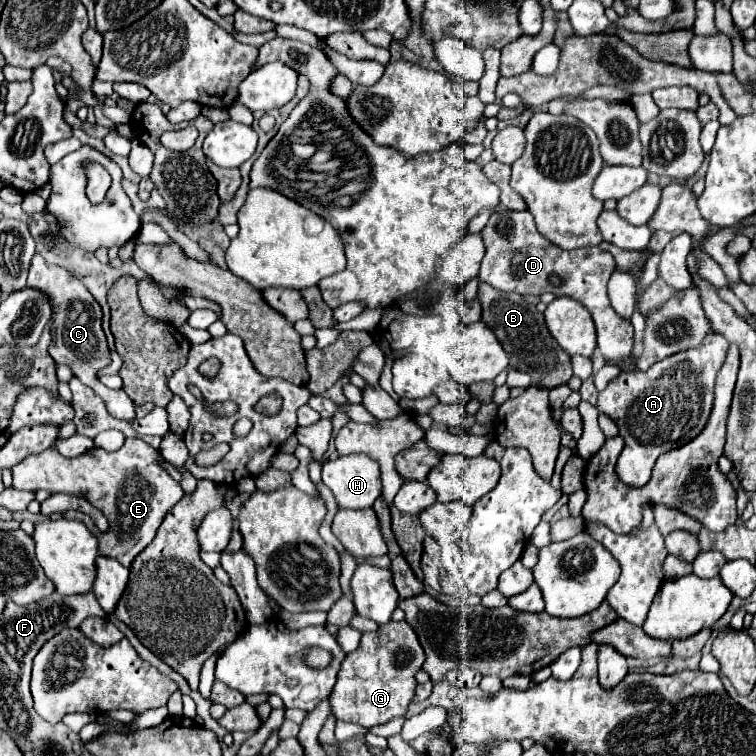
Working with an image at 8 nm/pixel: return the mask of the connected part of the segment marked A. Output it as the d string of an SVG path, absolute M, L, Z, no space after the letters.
M711 330L701 346L677 352L645 372L621 372L619 378L611 380L607 388L599 392L597 410L617 422L619 436L625 440L625 448L615 466L617 476L625 484L647 484L657 456L681 448L705 428L713 408L715 376L725 362L727 348L729 342Z

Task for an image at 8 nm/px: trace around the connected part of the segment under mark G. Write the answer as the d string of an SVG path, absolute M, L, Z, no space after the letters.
M405 620L389 622L377 632L365 632L359 648L343 660L337 674L337 684L329 696L335 718L371 728L397 716L405 716L417 688L415 674L421 670L423 662L425 654L419 638Z

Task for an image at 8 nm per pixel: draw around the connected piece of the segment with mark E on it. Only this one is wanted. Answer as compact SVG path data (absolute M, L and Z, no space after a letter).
M127 438L125 444L115 452L93 448L71 460L63 458L55 448L49 448L35 456L26 457L11 468L11 472L13 486L17 490L73 494L73 488L81 488L81 492L89 494L89 502L99 508L107 520L111 518L111 530L97 534L99 554L115 558L129 568L135 556L153 540L171 506L185 494L181 484L157 464L159 458L161 454L141 438Z

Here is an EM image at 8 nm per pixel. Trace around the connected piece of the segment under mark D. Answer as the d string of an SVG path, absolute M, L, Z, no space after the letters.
M497 210L489 218L481 234L487 248L479 270L481 282L487 282L501 292L537 296L553 292L555 296L569 296L573 300L579 300L593 316L597 328L597 346L603 358L617 364L629 360L633 348L633 326L613 310L607 298L607 282L617 268L609 252L603 252L597 246L577 250L561 250L553 246L537 232L529 210Z

